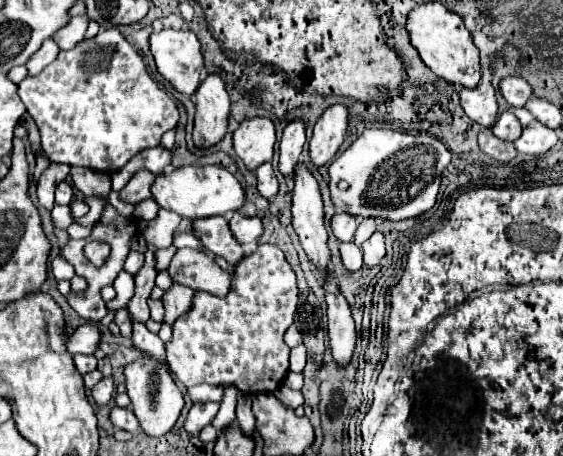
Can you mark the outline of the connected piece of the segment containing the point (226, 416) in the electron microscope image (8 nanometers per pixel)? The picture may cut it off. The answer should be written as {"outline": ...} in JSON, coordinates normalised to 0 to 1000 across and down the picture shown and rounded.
{"outline":[[[409,844],[398,849],[398,871],[394,871],[394,884],[391,884],[391,901],[387,901],[384,919],[377,923],[377,932],[384,941],[398,941],[398,936],[405,936],[409,928],[419,923],[419,862],[423,862],[419,849],[409,849]]]}

